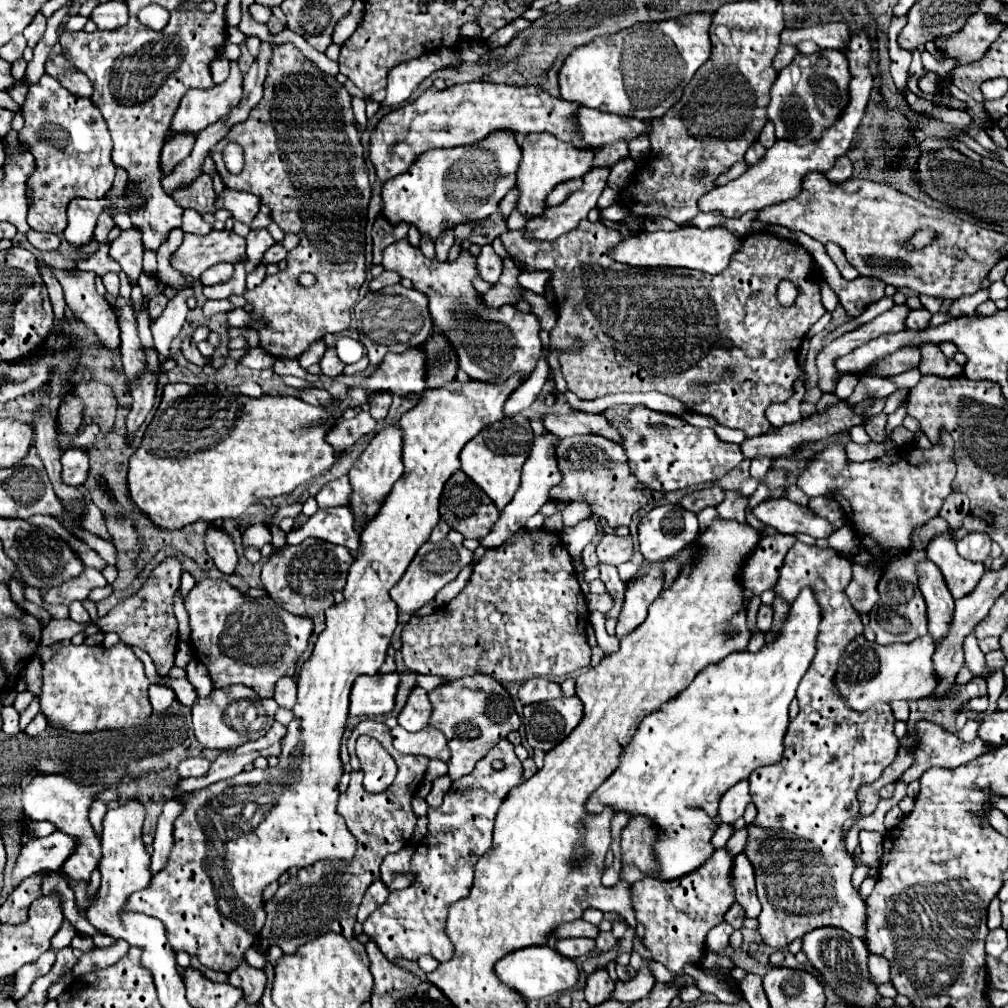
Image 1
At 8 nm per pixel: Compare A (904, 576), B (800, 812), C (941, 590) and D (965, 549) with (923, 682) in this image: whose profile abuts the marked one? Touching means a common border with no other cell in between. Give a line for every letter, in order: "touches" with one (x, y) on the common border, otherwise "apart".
A: touches (900, 642)
B: touches (836, 691)
C: touches (931, 638)
D: apart

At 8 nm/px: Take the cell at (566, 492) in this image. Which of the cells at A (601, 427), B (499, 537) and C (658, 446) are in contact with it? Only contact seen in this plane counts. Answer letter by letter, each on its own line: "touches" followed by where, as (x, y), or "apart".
A: touches (592, 433)
B: touches (557, 468)
C: touches (635, 476)

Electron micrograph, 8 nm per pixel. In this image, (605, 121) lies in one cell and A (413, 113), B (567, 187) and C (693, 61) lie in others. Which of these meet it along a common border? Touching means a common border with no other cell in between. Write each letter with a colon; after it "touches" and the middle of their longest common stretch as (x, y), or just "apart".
A: touches (575, 127)
B: apart
C: touches (611, 112)

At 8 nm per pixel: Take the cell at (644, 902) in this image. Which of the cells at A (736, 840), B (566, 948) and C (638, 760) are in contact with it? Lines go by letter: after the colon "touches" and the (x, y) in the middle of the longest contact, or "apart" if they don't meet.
A: touches (728, 852)
B: apart
C: touches (685, 873)

